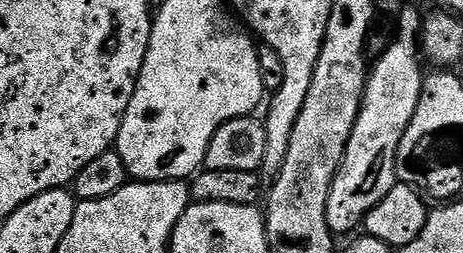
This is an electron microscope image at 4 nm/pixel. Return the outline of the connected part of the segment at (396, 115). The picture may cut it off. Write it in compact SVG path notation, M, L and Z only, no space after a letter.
M401 35L382 53L381 60L372 64L361 112L327 197L327 225L334 236L341 237L356 227L358 230L365 222L365 214L375 209L375 205L379 205L379 201L391 193L393 184L398 182L397 150L419 105L423 82L421 63L423 55L418 40L416 43L411 36Z

